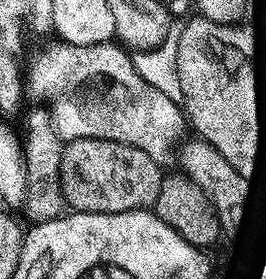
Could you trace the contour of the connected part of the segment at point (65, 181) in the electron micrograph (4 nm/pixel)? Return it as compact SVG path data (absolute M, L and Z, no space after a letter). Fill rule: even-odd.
M73 139L61 148L58 177L64 202L73 211L127 213L154 206L163 182L148 155L125 144L103 139Z

